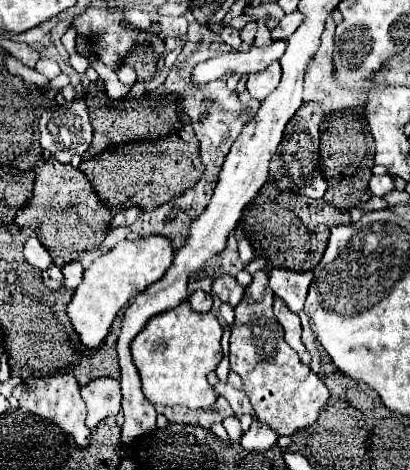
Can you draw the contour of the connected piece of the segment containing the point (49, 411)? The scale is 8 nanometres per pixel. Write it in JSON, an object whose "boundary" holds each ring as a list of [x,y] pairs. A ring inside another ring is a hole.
{"boundary":[[[57,374],[51,378],[27,378],[31,382],[35,382],[35,396],[31,392],[31,396],[27,398],[19,398],[21,406],[17,410],[27,410],[39,418],[51,420],[53,424],[57,424],[63,432],[67,432],[77,448],[87,448],[91,442],[91,430],[85,426],[85,402],[79,394],[79,384],[71,374]]]}

